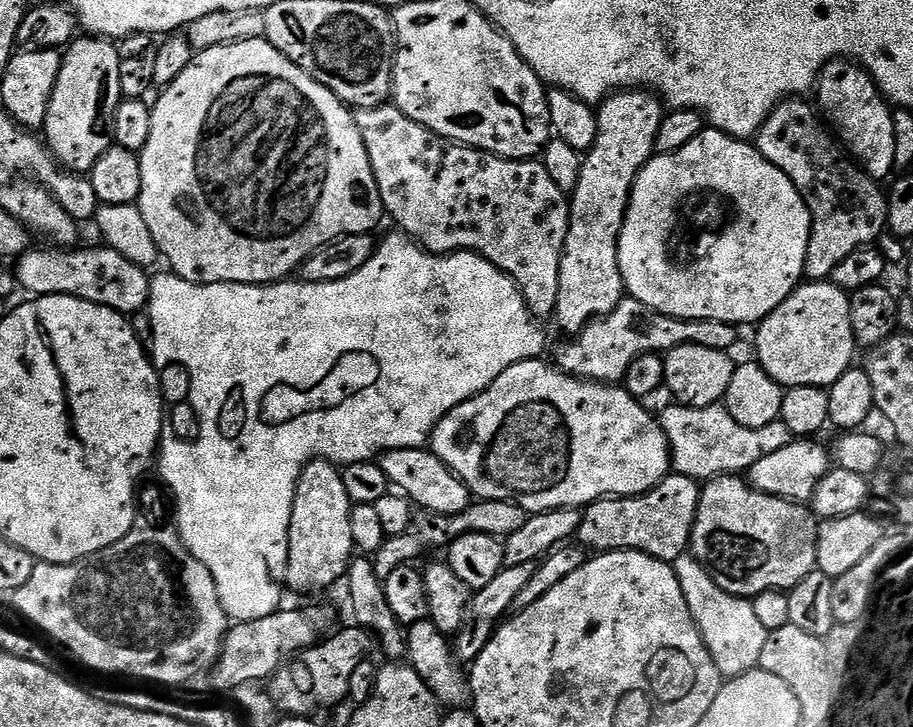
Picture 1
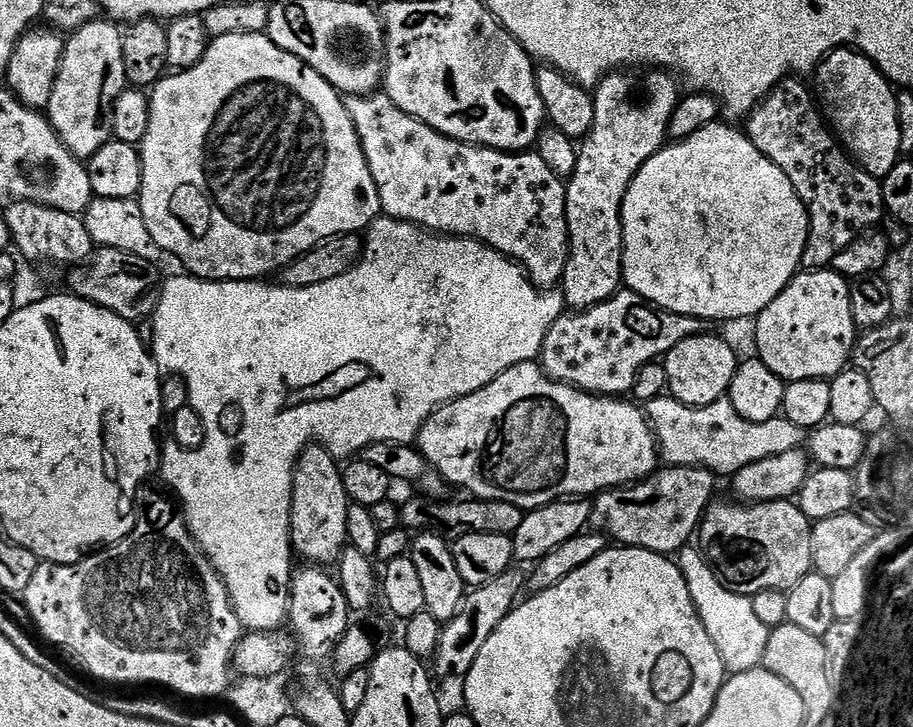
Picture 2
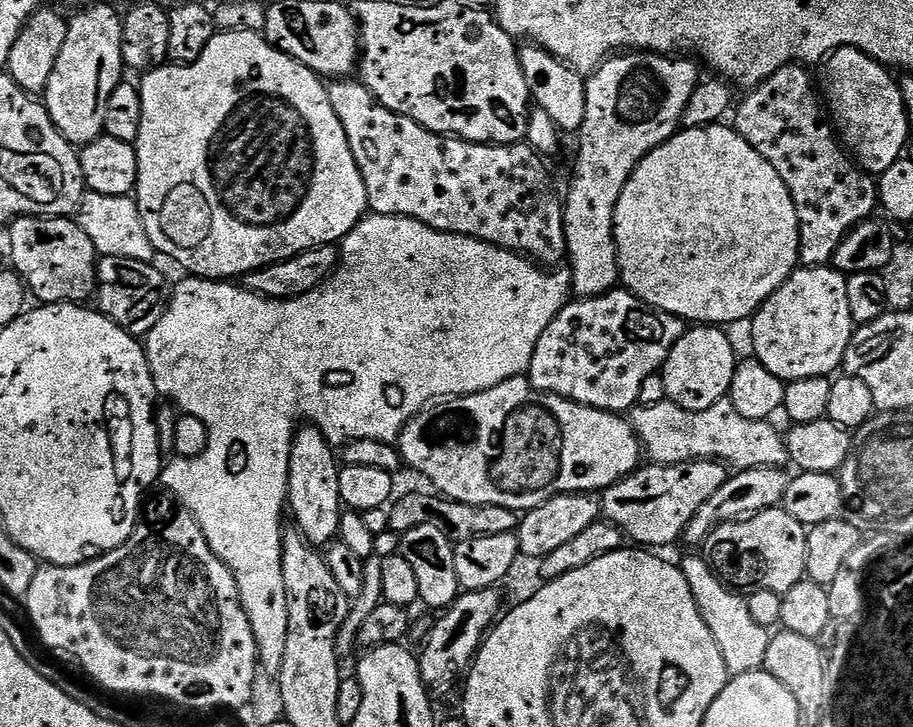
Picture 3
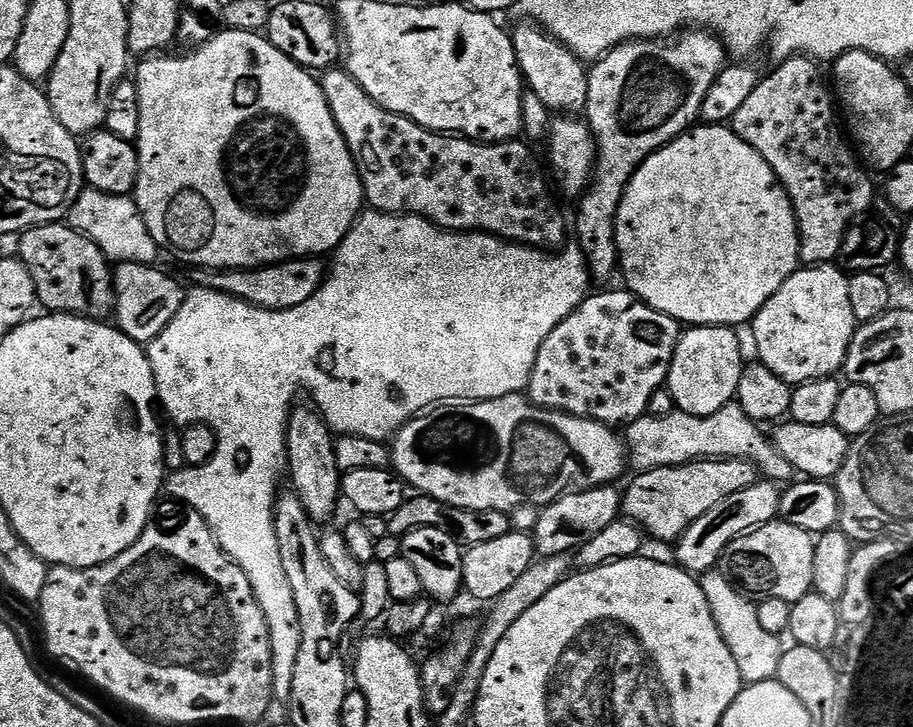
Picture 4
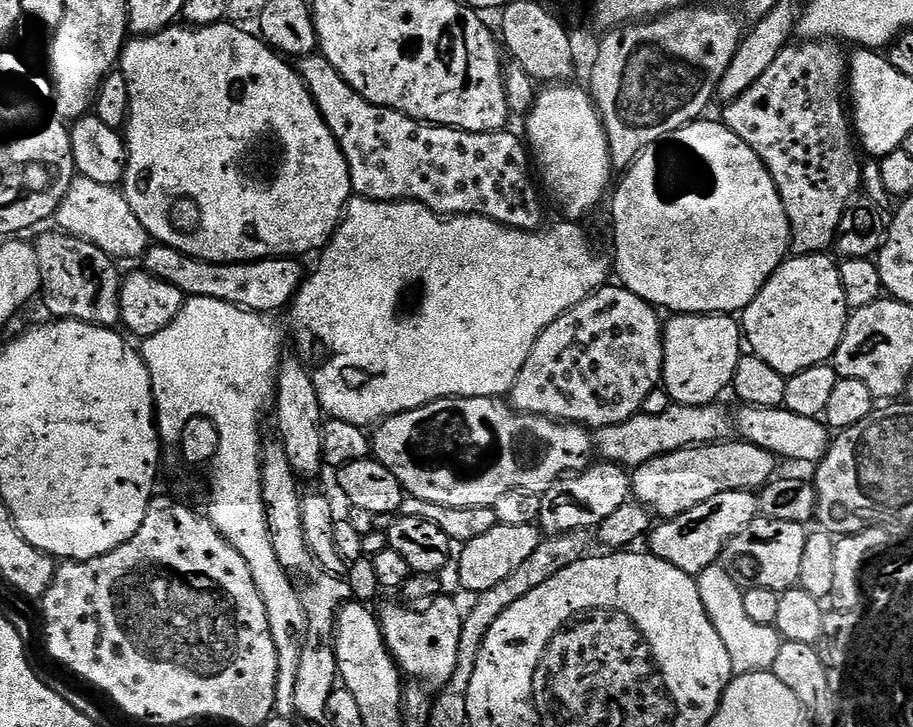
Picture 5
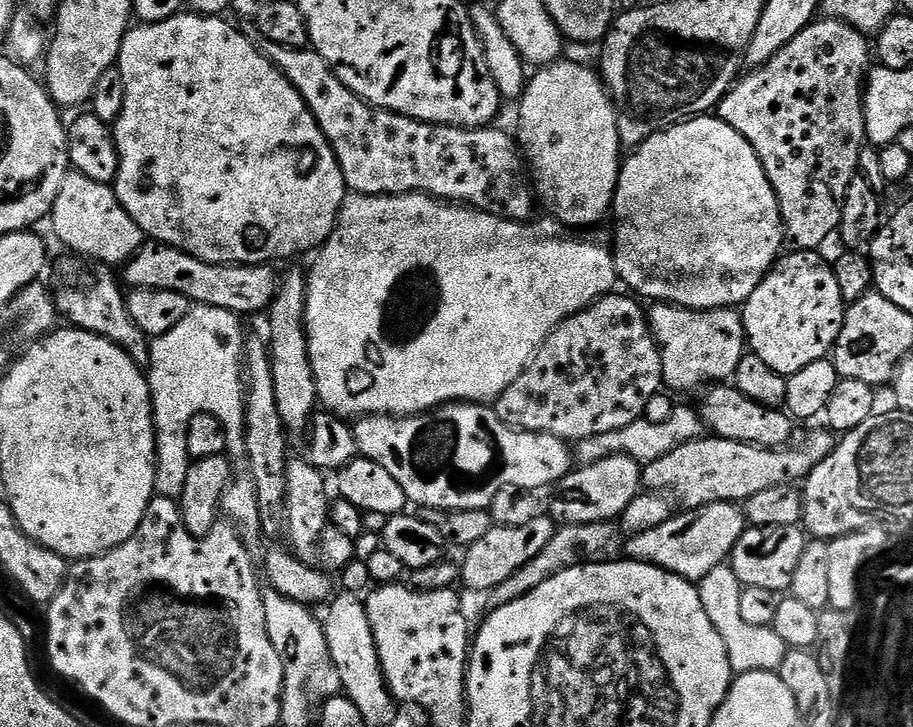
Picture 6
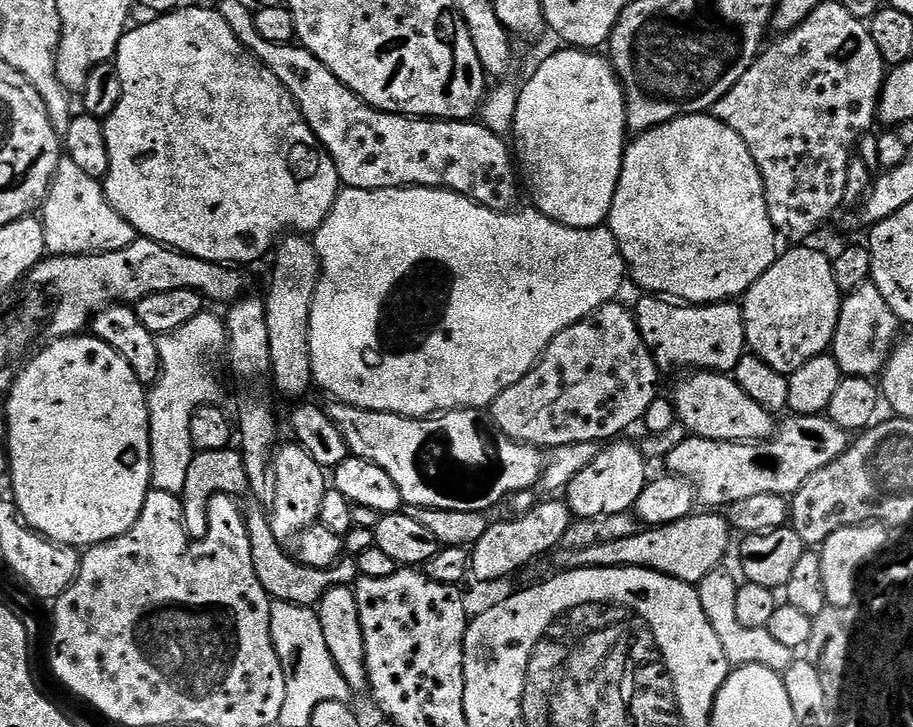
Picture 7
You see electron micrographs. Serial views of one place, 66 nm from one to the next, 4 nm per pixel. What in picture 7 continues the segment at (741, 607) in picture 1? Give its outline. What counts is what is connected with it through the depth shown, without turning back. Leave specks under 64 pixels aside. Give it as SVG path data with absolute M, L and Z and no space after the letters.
M717 570L706 574L698 585L702 610L706 610L706 618L710 618L710 626L714 626L714 634L718 634L718 642L722 642L722 650L726 650L726 658L733 669L746 666L766 666L766 670L774 670L783 674L794 659L793 649L781 646L770 638L767 628L751 628L738 622L738 614L734 607L734 598L738 587L735 580L725 570Z

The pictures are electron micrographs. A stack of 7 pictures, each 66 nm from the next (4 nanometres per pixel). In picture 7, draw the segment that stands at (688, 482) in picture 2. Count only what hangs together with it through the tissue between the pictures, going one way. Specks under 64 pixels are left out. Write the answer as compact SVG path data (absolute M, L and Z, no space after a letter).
M792 414L787 418L789 420L779 421L775 438L750 444L718 442L689 435L688 440L681 439L676 448L667 454L667 471L689 480L696 491L697 501L708 510L720 510L739 502L741 498L751 498L757 494L778 494L791 498L802 482L810 478L810 474L822 470L822 466L830 466L834 458L848 449L850 436L826 414Z

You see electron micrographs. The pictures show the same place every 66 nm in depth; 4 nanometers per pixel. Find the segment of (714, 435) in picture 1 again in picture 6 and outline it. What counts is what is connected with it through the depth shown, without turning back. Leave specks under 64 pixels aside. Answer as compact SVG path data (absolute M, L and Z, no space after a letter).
M675 405L666 421L651 423L646 419L639 419L624 427L620 431L610 431L607 434L598 434L591 438L579 440L574 446L574 456L579 465L597 464L610 456L624 455L634 458L641 464L656 461L668 454L671 450L688 441L699 439L704 431L704 424L699 413L692 407Z

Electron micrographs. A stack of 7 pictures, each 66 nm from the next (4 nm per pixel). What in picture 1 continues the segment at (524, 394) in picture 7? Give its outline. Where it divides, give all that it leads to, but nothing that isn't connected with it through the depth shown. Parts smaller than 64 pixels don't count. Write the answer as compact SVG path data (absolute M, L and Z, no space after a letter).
M631 298L621 300L607 315L601 314L588 321L571 338L564 338L556 348L555 367L570 376L601 382L620 382L627 368L641 353L667 353L678 344L702 344L721 350L731 349L737 329L717 320L679 320L662 314L650 306Z

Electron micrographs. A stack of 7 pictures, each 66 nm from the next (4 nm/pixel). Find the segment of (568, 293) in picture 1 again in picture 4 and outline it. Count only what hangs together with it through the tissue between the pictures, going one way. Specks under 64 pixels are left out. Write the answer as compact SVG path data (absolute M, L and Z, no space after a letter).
M680 30L671 36L657 38L654 40L625 40L622 44L617 44L615 48L605 52L599 60L591 65L588 74L588 102L586 105L586 125L591 132L591 137L595 145L595 163L591 171L590 183L587 185L586 191L579 197L580 205L576 208L576 236L575 243L579 244L584 252L584 261L587 264L587 271L593 277L604 280L611 272L615 273L618 268L618 257L616 255L616 211L620 205L620 199L624 197L624 187L628 185L628 180L634 175L636 169L639 168L641 162L647 158L651 152L658 151L659 148L669 144L678 136L684 135L689 131L692 119L700 116L700 106L706 96L706 90L714 84L719 78L720 73L726 67L726 53L724 51L724 43L719 36L707 30Z

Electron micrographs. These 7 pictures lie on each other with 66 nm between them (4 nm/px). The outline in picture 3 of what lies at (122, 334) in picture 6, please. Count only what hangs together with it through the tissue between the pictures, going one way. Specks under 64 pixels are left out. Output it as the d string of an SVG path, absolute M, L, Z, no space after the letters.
M21 216L10 225L12 232L12 260L29 293L37 296L40 304L78 304L88 302L96 295L97 254L94 242L85 238L84 231L72 218L45 218L42 216Z

